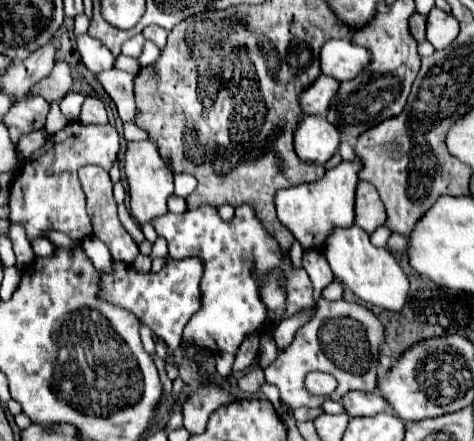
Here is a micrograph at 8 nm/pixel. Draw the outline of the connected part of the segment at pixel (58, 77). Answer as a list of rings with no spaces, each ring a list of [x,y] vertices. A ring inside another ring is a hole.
[[[56,62],[52,74],[44,78],[38,86],[30,90],[30,94],[42,94],[48,102],[64,98],[72,90],[72,76],[70,76],[70,66],[66,62]]]

